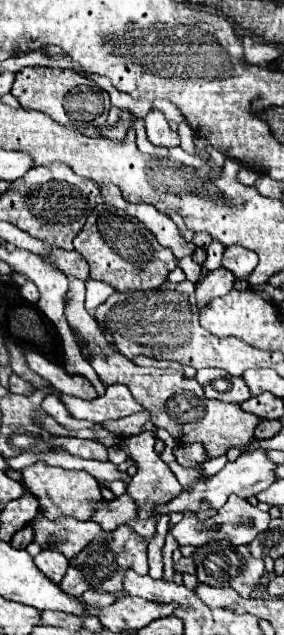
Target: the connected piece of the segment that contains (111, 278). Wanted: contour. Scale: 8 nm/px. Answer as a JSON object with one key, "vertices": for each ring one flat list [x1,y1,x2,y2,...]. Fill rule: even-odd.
{"vertices":[[100,202,86,218,86,226,74,238,74,250,88,262,90,278,110,284,116,292,160,288,176,268,176,256,170,248,160,246,156,236,140,220,106,202]]}

